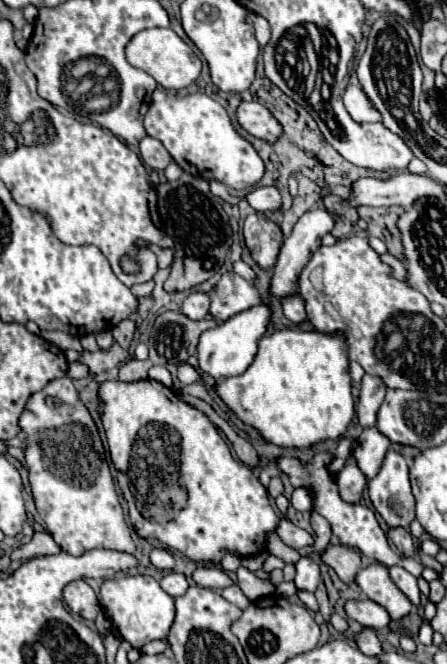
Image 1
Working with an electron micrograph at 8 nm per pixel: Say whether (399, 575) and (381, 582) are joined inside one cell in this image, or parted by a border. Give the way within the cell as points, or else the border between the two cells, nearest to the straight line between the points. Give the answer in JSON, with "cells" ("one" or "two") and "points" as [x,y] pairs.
{"cells":"two","points":[[388,568],[393,583],[407,595],[415,608]]}

